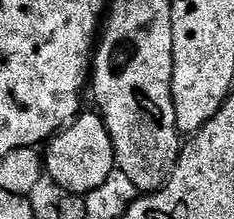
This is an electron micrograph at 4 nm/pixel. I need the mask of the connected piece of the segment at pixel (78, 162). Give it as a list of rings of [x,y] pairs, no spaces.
[[[83,111],[67,128],[53,137],[44,150],[44,165],[61,189],[69,195],[86,195],[108,180],[115,171],[115,154],[106,121],[95,111]]]

